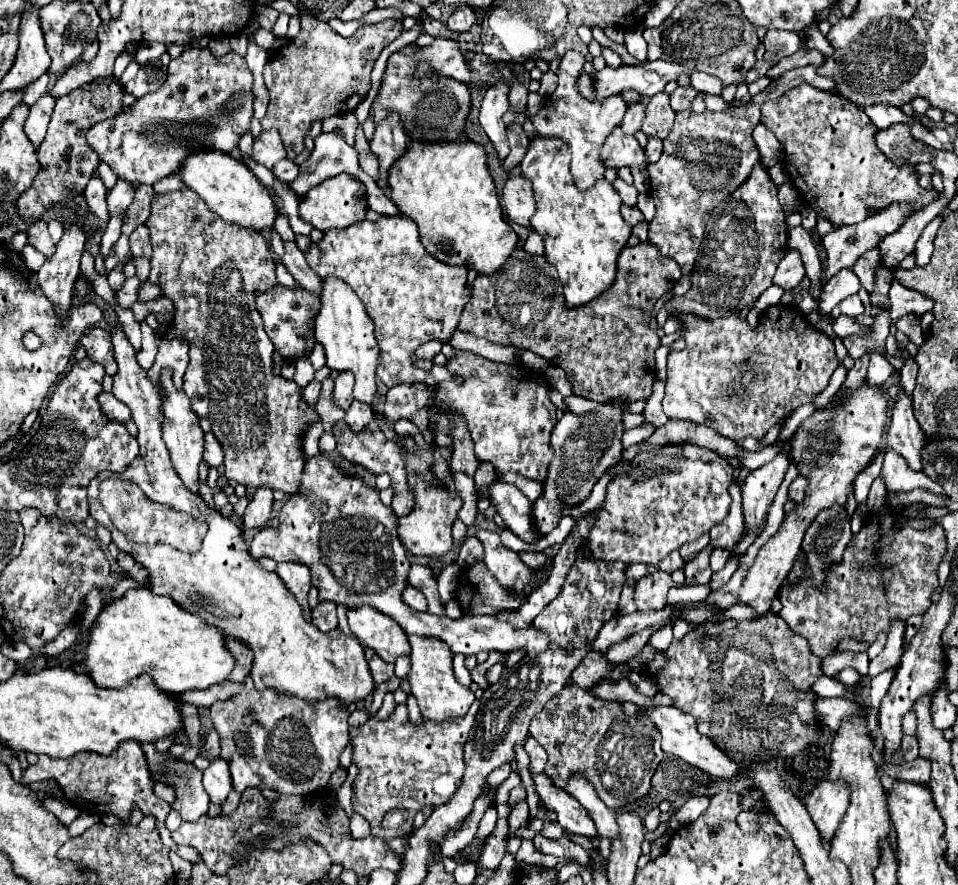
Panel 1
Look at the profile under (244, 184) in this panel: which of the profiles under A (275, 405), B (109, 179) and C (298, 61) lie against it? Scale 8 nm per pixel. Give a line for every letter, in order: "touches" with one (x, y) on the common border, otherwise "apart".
A: touches (219, 214)
B: apart
C: apart

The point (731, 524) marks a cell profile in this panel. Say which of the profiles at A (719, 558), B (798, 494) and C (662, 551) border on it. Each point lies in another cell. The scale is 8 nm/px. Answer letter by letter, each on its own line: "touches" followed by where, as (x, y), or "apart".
A: touches (724, 549)
B: apart
C: touches (729, 508)

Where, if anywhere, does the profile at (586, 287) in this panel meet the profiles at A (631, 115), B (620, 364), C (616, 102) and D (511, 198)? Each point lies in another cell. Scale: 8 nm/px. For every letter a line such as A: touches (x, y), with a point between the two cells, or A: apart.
A: apart
B: touches (561, 284)
C: touches (570, 162)
D: touches (533, 194)

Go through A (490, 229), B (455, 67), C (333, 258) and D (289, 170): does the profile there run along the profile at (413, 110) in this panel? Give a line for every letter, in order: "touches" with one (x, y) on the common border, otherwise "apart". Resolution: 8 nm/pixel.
A: touches (437, 142)
B: touches (437, 72)
C: apart
D: apart

